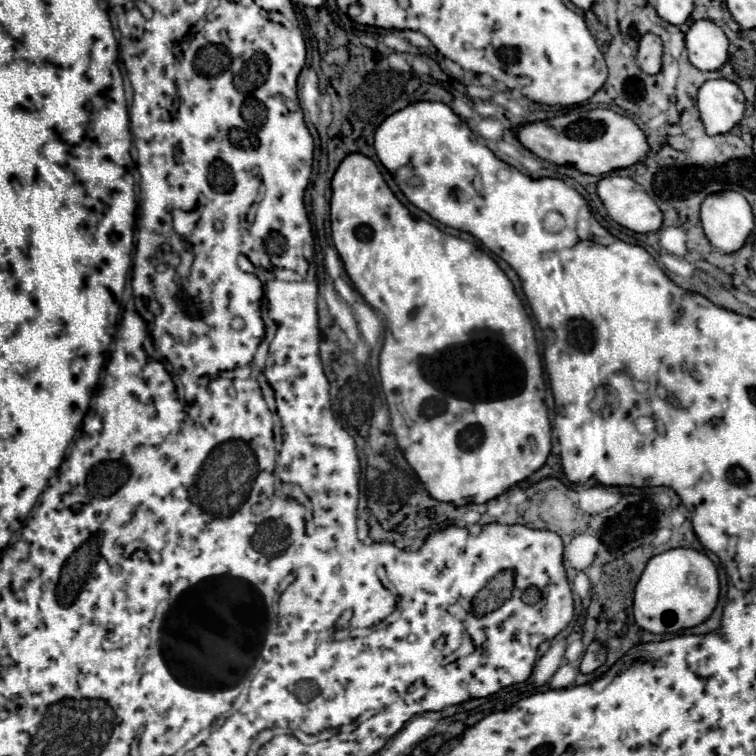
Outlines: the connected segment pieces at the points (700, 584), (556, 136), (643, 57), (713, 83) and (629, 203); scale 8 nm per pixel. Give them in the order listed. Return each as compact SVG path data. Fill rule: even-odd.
M690 548L668 550L646 564L636 584L636 622L640 628L654 634L676 634L680 630L694 628L710 618L718 602L718 592L718 572L706 554Z
M610 108L570 112L552 120L520 126L518 138L542 160L554 162L558 166L572 166L592 176L604 176L612 170L634 166L646 160L650 150L646 134L638 128L638 124Z
M644 34L636 56L638 66L646 74L658 74L662 68L662 40L656 34Z
M710 80L698 90L698 110L706 134L726 134L744 118L746 98L734 82Z
M606 176L598 182L598 196L602 198L608 216L632 232L656 232L662 226L662 212L658 204L632 178Z

